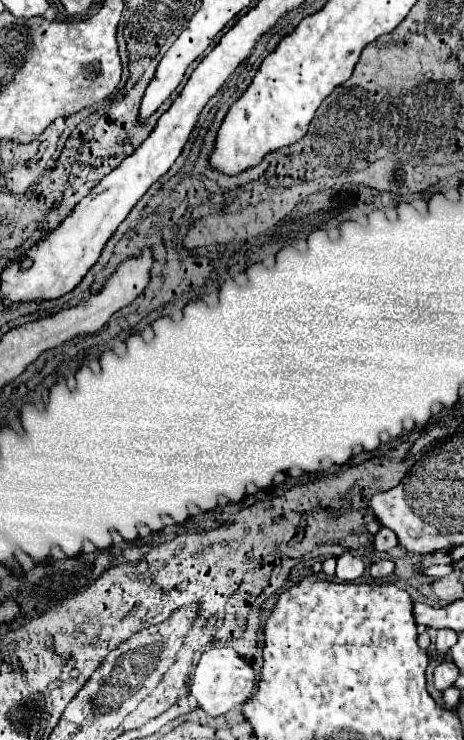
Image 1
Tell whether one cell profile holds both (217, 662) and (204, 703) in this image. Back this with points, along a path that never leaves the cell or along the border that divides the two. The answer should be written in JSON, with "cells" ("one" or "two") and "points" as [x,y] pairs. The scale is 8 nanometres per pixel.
{"cells":"one","points":[[208,681]]}

